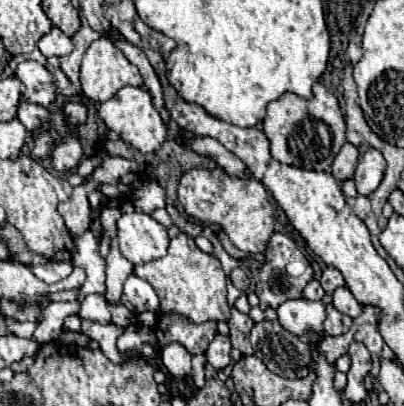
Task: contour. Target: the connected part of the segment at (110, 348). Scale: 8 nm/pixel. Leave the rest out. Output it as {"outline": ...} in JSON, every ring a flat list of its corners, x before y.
{"outline":[[81,319,81,331,83,331,89,339,97,341,99,347,101,347,101,351,103,351,113,363,119,363,119,365,121,365,121,363,127,359,127,355,117,349,117,337,121,335,121,327,115,325,113,321,109,321,109,323,95,323,95,321,85,321,85,319]]}

